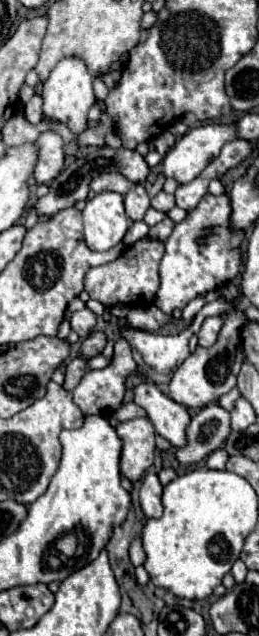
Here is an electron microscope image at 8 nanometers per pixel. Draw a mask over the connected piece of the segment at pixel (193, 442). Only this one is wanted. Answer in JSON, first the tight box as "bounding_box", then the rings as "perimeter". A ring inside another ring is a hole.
{"bounding_box":[175,403,231,467],"perimeter":[[[211,403],[203,407],[189,423],[185,437],[187,443],[177,449],[175,459],[183,467],[191,467],[201,463],[209,453],[215,449],[221,449],[225,439],[231,433],[229,425],[229,411],[219,407],[217,403]]]}

